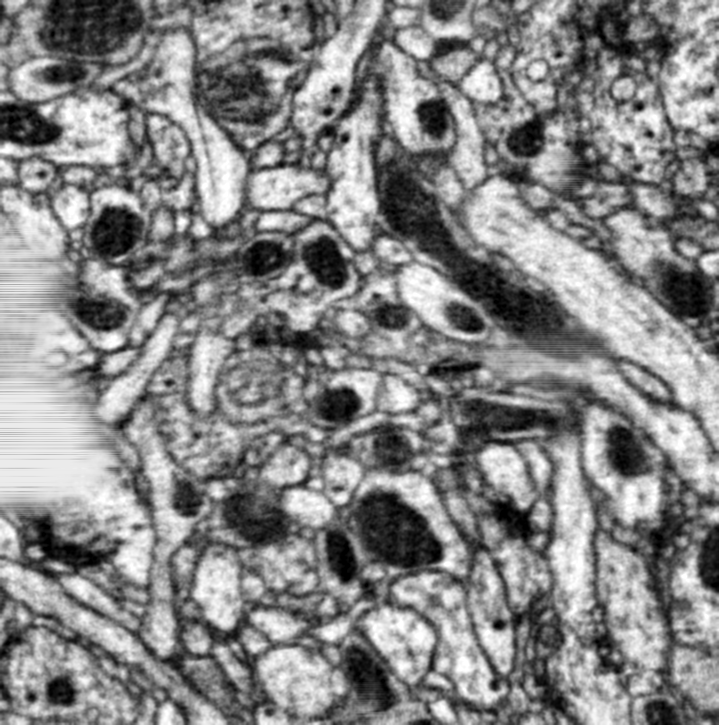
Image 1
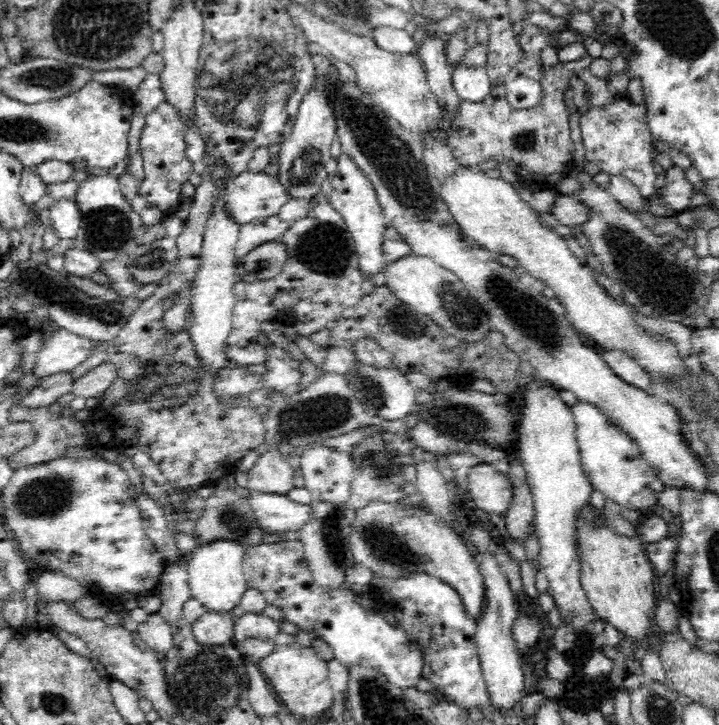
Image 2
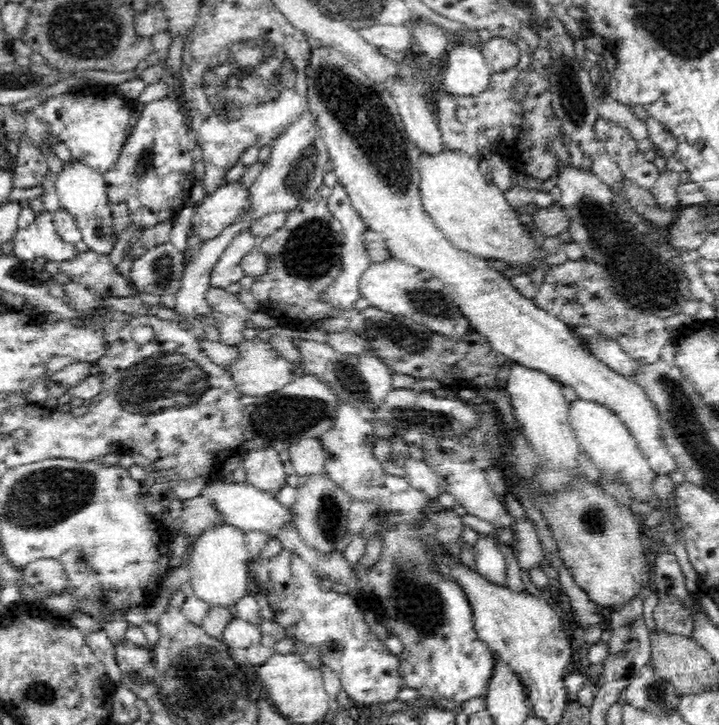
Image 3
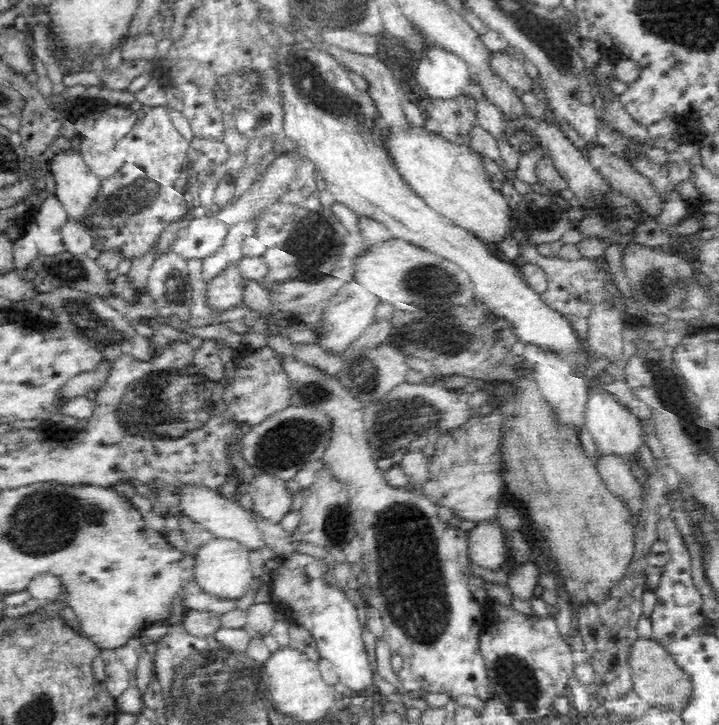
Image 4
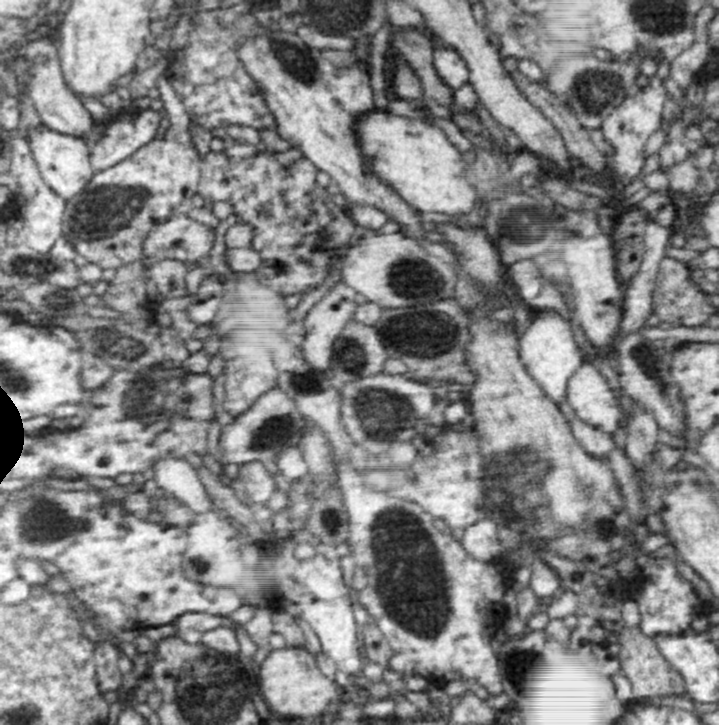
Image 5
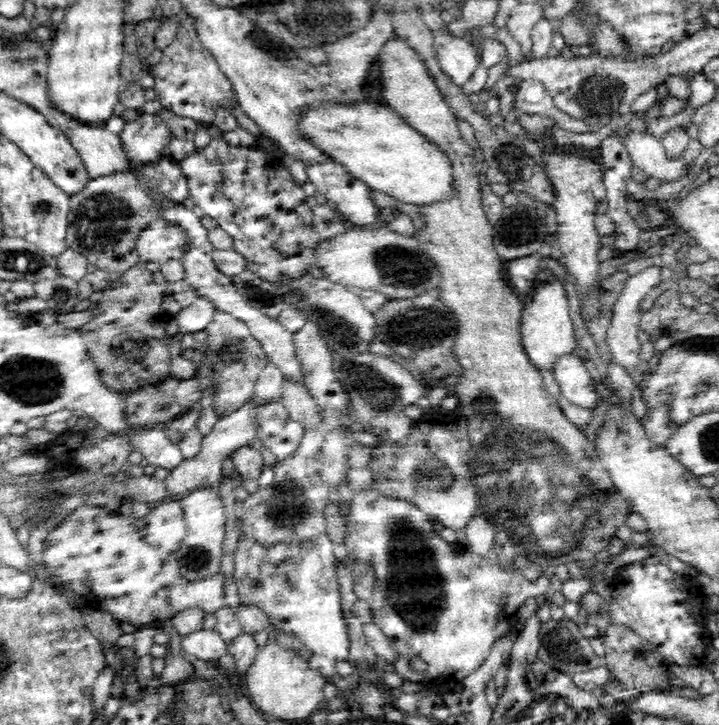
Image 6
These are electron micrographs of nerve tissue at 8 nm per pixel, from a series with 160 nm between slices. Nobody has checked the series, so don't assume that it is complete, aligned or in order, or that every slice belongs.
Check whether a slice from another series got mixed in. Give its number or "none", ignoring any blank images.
none

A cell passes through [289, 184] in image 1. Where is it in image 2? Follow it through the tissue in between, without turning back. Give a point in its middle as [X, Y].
[251, 197]

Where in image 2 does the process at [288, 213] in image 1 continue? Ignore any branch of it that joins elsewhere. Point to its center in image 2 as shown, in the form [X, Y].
[253, 235]

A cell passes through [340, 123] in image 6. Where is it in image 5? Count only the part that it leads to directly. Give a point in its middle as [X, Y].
[415, 160]

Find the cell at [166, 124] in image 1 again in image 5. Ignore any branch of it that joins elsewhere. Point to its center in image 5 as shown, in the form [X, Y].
[106, 223]

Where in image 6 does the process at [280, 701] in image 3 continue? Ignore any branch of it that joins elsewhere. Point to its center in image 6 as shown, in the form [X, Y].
[280, 684]

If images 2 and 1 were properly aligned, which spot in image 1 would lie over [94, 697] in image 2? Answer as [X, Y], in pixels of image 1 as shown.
[95, 690]

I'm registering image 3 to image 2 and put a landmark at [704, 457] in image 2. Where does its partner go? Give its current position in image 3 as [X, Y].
[705, 454]

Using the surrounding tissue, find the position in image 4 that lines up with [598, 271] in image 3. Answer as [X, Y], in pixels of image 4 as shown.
[611, 267]

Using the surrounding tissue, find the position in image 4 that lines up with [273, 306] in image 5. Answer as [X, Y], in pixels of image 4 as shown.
[276, 320]

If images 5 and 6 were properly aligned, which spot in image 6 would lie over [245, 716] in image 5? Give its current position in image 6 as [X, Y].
[237, 716]

